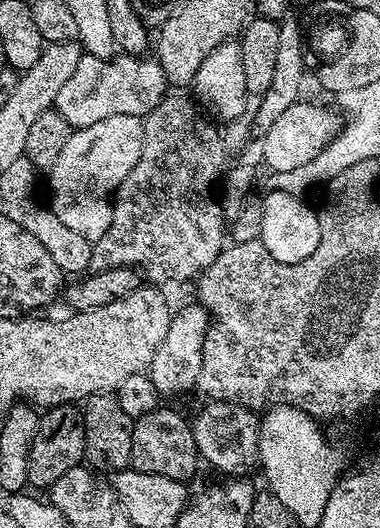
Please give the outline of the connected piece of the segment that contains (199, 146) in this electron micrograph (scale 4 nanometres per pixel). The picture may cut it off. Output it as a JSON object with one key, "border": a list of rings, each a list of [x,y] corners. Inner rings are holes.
{"border":[[[167,95],[163,100],[160,100],[154,110],[148,112],[143,117],[142,156],[138,158],[138,163],[134,166],[133,170],[130,170],[130,174],[116,188],[116,194],[113,197],[110,226],[106,228],[106,232],[102,234],[102,237],[92,243],[90,266],[88,267],[90,274],[109,272],[110,269],[135,267],[146,280],[147,278],[149,279],[147,280],[149,283],[156,286],[165,286],[164,284],[170,284],[172,282],[184,282],[188,279],[190,279],[189,281],[195,279],[200,273],[210,267],[214,262],[214,258],[218,256],[220,251],[223,251],[226,244],[226,221],[224,219],[223,205],[217,200],[217,197],[215,200],[212,194],[212,186],[214,183],[217,185],[223,177],[223,173],[228,164],[228,161],[226,162],[228,146],[226,142],[224,144],[219,132],[206,119],[200,116],[199,112],[194,108],[195,103],[191,99],[188,101],[182,96],[184,95]]]}

